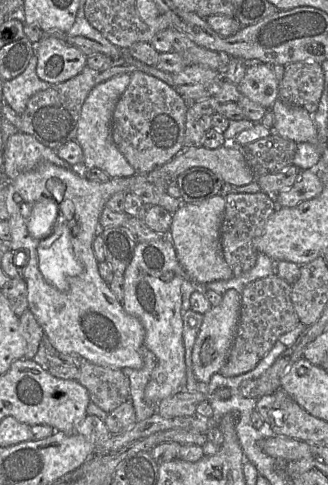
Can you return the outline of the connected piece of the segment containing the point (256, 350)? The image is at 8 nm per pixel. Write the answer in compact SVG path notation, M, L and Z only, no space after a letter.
M276 274L257 279L243 289L235 339L228 359L219 371L222 376L235 377L253 370L279 337L299 323L290 293L291 285Z

